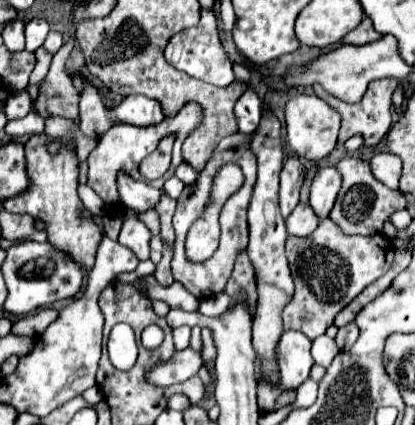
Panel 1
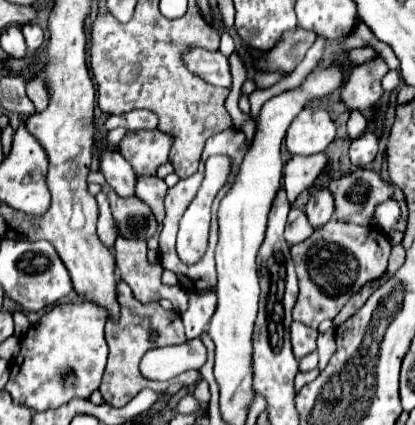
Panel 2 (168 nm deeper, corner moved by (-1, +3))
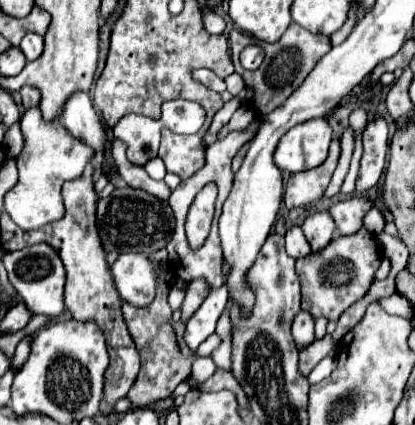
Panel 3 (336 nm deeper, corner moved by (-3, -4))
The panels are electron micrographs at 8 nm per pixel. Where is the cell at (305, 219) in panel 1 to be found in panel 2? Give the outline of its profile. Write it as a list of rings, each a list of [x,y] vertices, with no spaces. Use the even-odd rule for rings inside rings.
[[[292,208],[288,214],[288,222],[286,222],[286,230],[284,230],[284,238],[288,240],[288,244],[300,244],[304,242],[314,230],[308,224],[306,214],[300,208]]]

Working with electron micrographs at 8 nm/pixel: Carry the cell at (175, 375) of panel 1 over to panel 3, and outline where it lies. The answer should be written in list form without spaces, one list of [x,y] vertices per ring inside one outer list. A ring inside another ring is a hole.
[[[214,333],[214,335],[210,335],[210,337],[196,349],[196,355],[198,355],[198,357],[210,357],[212,351],[214,351],[218,345],[220,345],[220,337]]]

